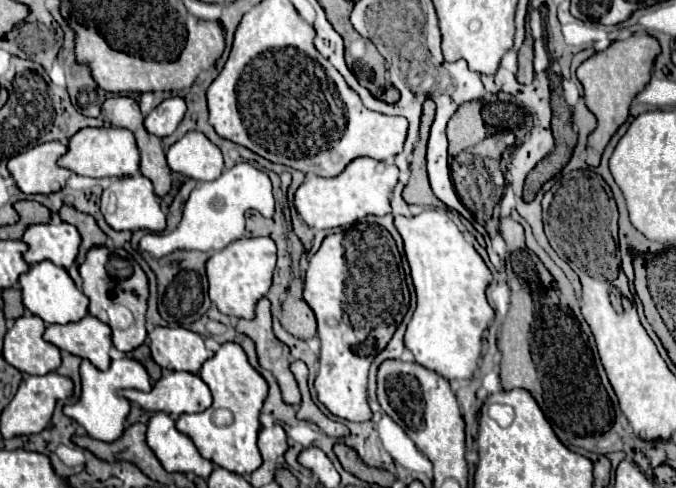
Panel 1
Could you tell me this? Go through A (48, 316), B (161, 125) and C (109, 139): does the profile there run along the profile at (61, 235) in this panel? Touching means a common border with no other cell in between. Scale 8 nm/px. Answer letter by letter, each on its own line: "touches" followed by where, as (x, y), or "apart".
A: touches (49, 261)
B: apart
C: apart

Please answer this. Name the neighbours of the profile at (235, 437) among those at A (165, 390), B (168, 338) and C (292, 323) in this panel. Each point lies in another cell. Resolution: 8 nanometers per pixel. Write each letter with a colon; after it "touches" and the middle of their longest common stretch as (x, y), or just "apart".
A: touches (203, 409)
B: touches (204, 361)
C: apart

